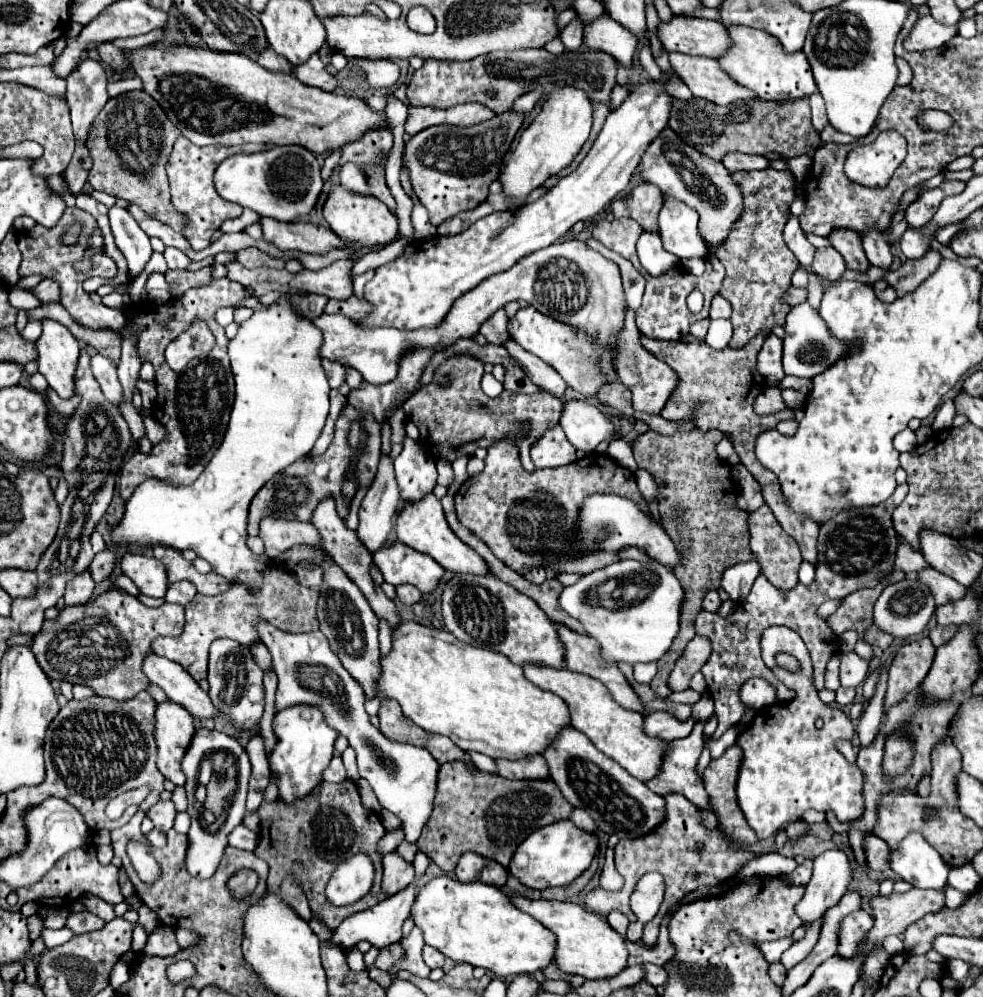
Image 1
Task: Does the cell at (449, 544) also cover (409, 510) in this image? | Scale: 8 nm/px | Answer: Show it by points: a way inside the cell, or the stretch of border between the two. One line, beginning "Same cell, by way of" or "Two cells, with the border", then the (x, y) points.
Same cell, by way of (444, 545), (434, 533)

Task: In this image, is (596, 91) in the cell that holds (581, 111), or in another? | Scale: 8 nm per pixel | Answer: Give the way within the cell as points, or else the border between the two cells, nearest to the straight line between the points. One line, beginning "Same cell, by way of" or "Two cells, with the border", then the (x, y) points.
Two cells, with the border (555, 177), (572, 164), (582, 146), (588, 140), (593, 124), (593, 106), (586, 93), (579, 88), (565, 84)

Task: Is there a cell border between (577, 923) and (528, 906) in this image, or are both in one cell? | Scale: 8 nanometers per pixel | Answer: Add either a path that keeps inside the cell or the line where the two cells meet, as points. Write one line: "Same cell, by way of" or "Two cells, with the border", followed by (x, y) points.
Same cell, by way of (551, 920)

